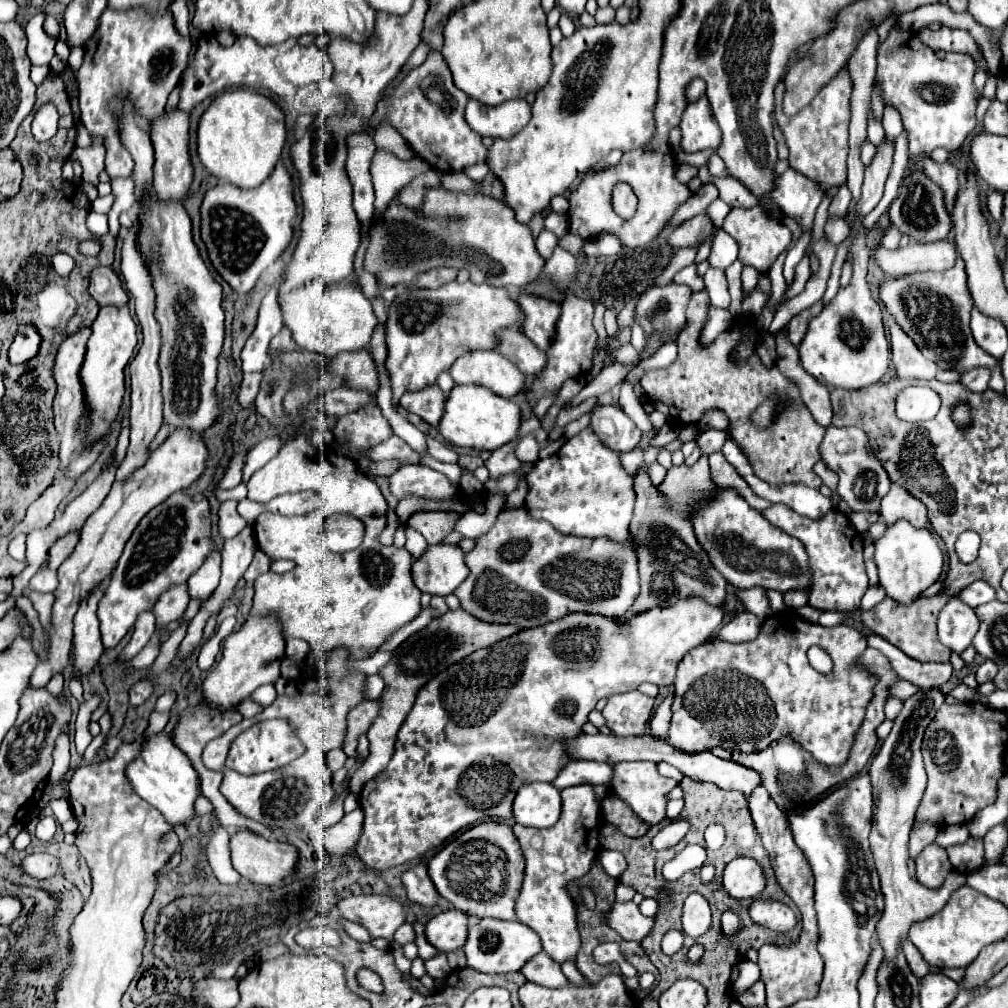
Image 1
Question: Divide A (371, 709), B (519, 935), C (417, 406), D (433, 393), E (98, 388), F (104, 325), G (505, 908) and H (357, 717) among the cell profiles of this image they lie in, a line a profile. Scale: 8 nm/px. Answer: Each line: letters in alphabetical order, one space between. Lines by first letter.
A H
B
C D
E F
G

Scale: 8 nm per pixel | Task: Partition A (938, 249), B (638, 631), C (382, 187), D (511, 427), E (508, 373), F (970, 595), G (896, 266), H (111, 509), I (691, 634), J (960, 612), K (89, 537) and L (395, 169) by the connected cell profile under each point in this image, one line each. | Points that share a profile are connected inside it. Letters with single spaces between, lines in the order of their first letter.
A G
B I
C L
D
E
F
H K
J

